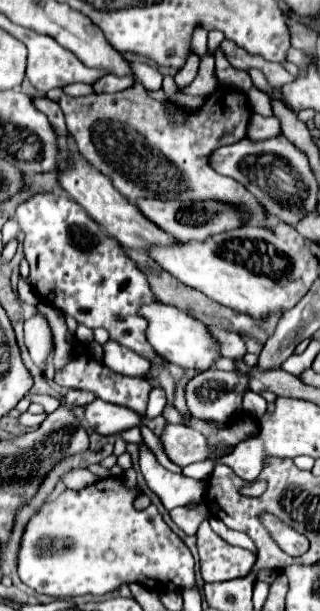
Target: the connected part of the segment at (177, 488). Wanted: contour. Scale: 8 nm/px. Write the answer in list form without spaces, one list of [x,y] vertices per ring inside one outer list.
[[[139,442],[137,446],[139,446],[141,474],[143,474],[149,490],[153,490],[159,496],[161,504],[167,510],[173,510],[177,506],[187,506],[187,502],[191,504],[191,502],[205,500],[205,492],[207,492],[205,482],[165,470],[157,462],[155,454],[151,452],[151,448],[145,442]]]

